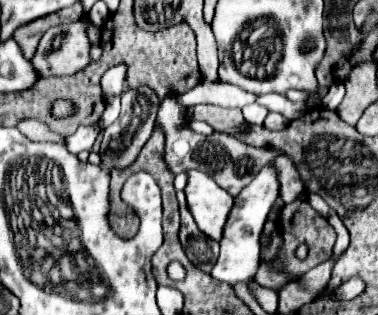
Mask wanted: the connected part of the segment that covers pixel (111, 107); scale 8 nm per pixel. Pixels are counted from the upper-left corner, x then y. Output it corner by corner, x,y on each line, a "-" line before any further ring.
114,96
114,98
108,98
106,100
106,110
104,110
104,116
102,116
102,122
100,122
100,128
104,130
106,126
110,126
120,114
120,96

